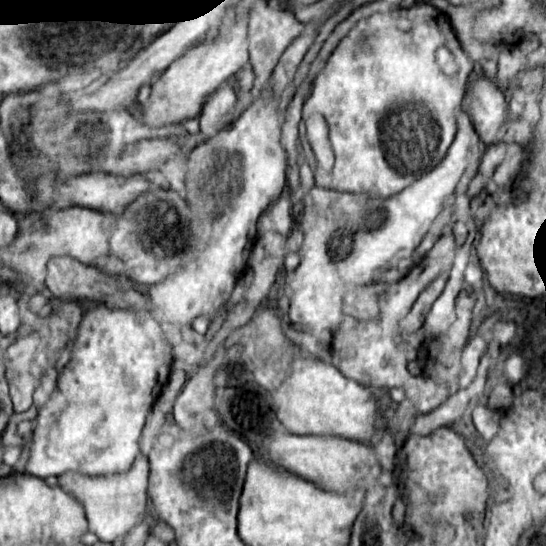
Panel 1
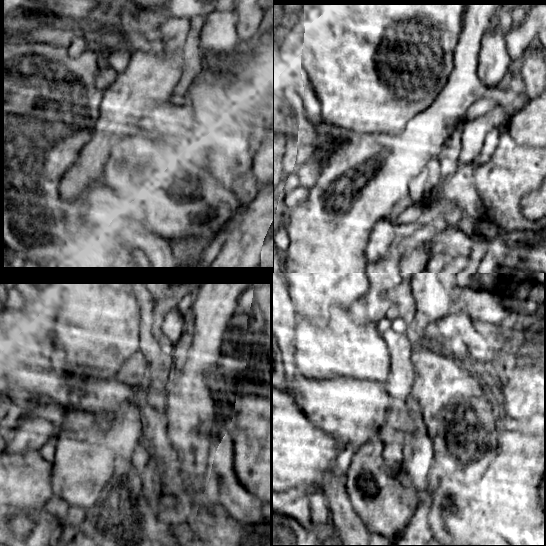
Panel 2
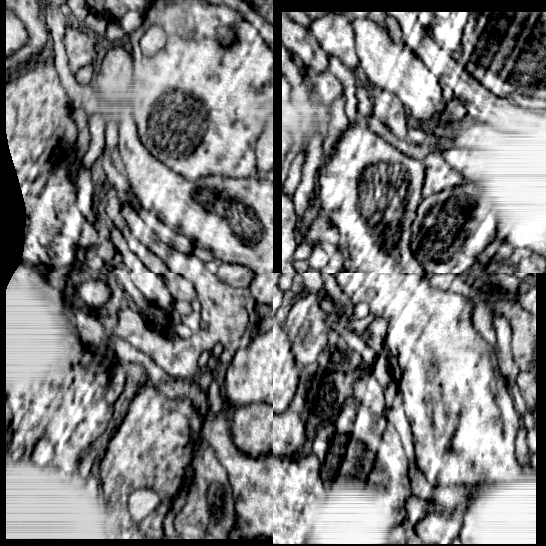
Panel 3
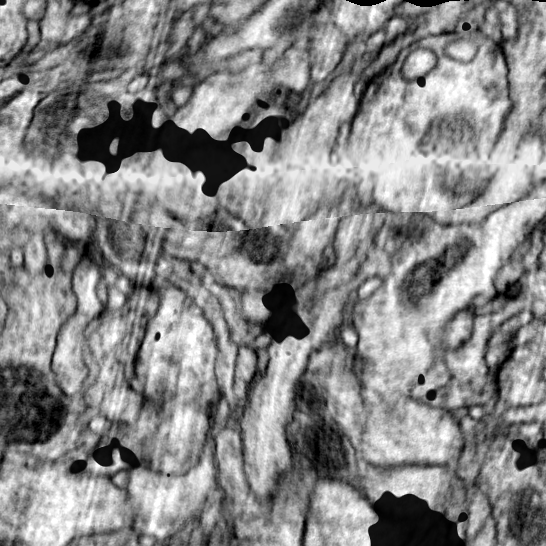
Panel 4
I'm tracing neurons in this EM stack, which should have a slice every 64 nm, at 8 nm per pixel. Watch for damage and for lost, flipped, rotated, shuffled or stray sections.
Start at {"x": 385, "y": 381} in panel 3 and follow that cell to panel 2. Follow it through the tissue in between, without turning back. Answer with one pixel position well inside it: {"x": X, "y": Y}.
{"x": 173, "y": 326}

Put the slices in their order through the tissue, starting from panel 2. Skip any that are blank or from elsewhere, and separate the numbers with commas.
2, 4, 1, 3

